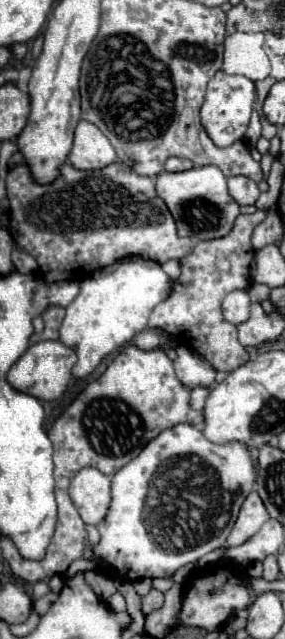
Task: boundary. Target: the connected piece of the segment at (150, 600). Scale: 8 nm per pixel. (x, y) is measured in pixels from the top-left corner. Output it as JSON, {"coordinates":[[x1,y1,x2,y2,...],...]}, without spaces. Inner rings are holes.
{"coordinates":[[151,591,151,593,147,593,143,599,141,599,141,611,145,613,145,615,149,615,151,611,155,611,155,609,159,609,159,607,163,607,163,595,161,595,161,591]]}

